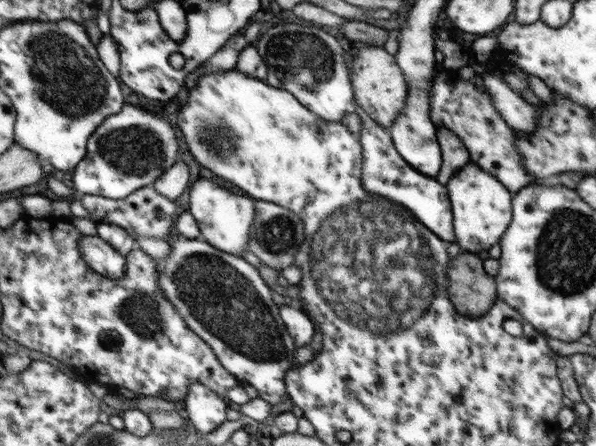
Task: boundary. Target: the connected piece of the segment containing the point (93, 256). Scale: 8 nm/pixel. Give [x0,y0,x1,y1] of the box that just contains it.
[81,235,125,279]

